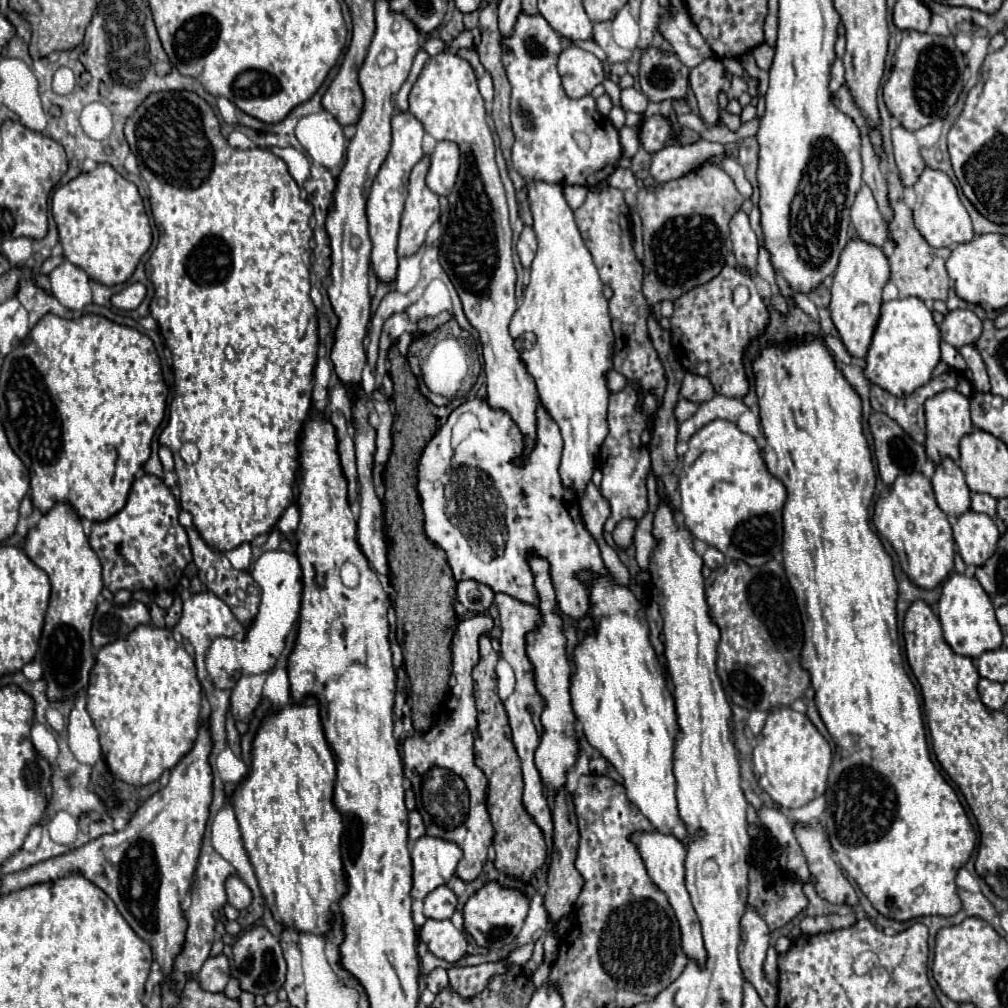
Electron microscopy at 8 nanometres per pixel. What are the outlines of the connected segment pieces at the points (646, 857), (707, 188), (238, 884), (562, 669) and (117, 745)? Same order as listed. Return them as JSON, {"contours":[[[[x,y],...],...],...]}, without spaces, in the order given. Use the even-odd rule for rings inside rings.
{"contours":[[[[634,831],[630,835],[630,841],[636,845],[646,869],[648,869],[648,875],[650,879],[666,893],[674,913],[676,913],[676,919],[680,923],[680,931],[682,931],[682,947],[686,951],[688,957],[696,959],[698,963],[704,961],[706,957],[706,951],[704,951],[704,945],[702,945],[702,933],[700,933],[700,923],[698,923],[698,917],[692,909],[692,903],[690,903],[690,895],[684,887],[684,859],[686,859],[686,847],[684,843],[674,837],[674,835],[666,835],[666,833],[660,833],[660,831]]],[[[702,165],[676,181],[660,185],[656,191],[638,187],[628,168],[617,167],[607,181],[611,187],[624,193],[628,207],[642,219],[644,297],[648,307],[654,307],[664,299],[674,301],[720,273],[732,251],[728,221],[744,203],[734,181],[722,169],[716,165]]],[[[232,875],[226,881],[226,893],[228,893],[228,903],[236,909],[246,909],[252,901],[250,889],[242,883],[242,879],[238,875]]],[[[532,557],[530,567],[534,573],[534,585],[536,585],[538,597],[540,597],[542,623],[538,625],[536,631],[528,633],[526,643],[528,643],[528,657],[534,665],[536,687],[546,701],[546,709],[542,713],[544,735],[536,749],[536,767],[542,775],[544,785],[552,787],[556,791],[558,787],[562,787],[566,783],[566,771],[574,765],[574,761],[576,761],[574,755],[578,751],[578,741],[576,741],[576,731],[574,731],[576,717],[574,717],[572,705],[570,705],[570,663],[566,657],[566,637],[562,635],[562,619],[556,613],[556,597],[554,597],[550,573],[548,573],[548,563],[540,557]]],[[[140,625],[128,635],[128,639],[104,645],[96,655],[94,669],[90,671],[86,709],[100,735],[102,753],[114,777],[134,787],[148,785],[188,755],[198,735],[200,701],[200,681],[196,677],[194,659],[184,645],[172,637],[170,629]]]]}

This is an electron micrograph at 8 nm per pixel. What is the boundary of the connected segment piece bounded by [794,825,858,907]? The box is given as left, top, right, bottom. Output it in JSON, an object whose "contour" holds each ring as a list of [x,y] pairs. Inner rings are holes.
{"contour":[[[798,827],[794,835],[808,859],[810,873],[816,877],[816,891],[822,899],[836,905],[858,905],[858,895],[848,879],[842,875],[840,867],[830,857],[832,849],[826,841],[822,827]]]}

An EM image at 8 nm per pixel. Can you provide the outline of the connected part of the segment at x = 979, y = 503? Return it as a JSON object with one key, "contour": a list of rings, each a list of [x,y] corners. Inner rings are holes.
{"contour":[[[972,493],[972,511],[996,517],[996,499],[984,493]]]}

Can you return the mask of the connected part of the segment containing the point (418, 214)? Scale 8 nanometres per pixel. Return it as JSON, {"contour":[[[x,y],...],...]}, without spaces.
{"contour":[[[424,157],[410,175],[410,187],[406,197],[406,207],[400,221],[400,235],[398,235],[398,255],[410,257],[418,253],[418,249],[426,243],[426,233],[434,221],[440,217],[438,195],[432,193],[426,183],[426,171],[430,167],[430,159]]]}

